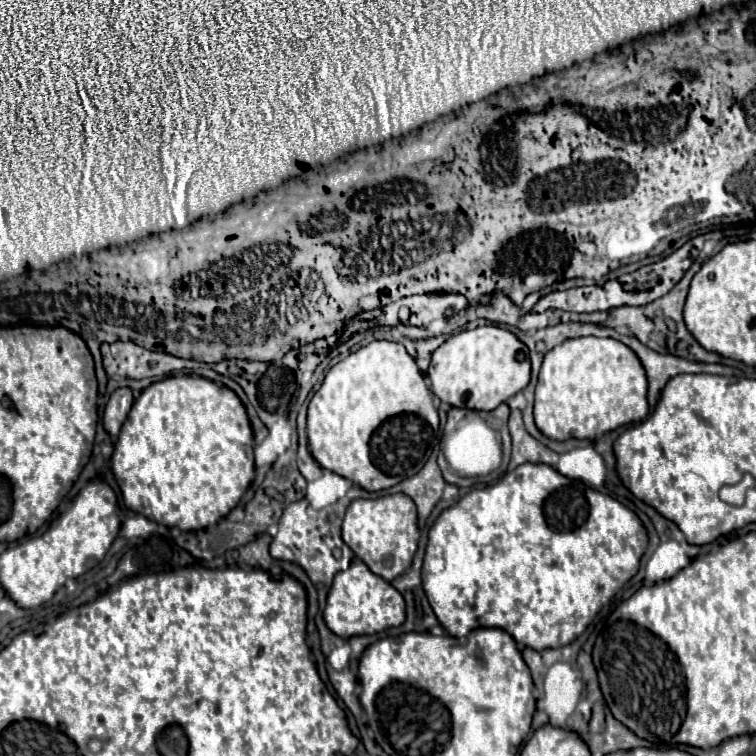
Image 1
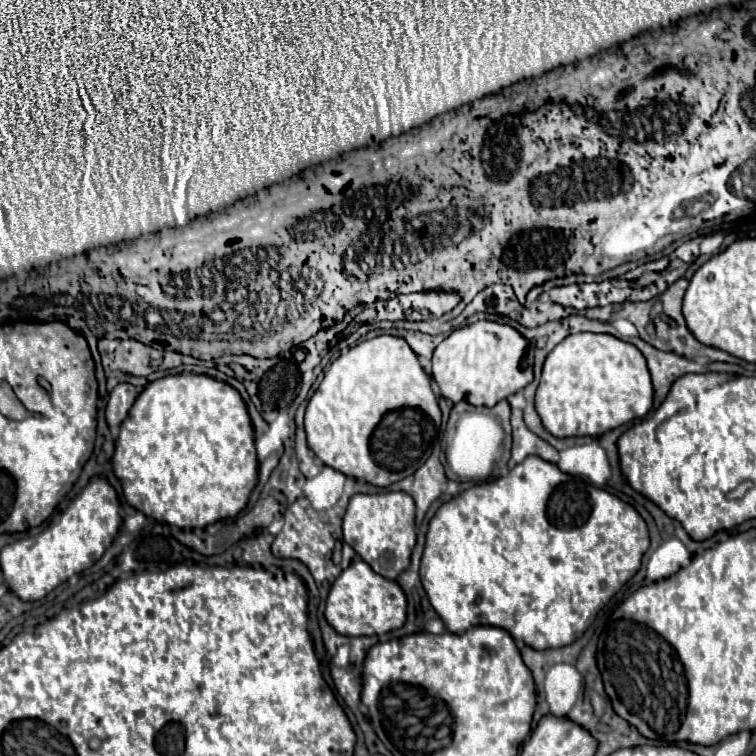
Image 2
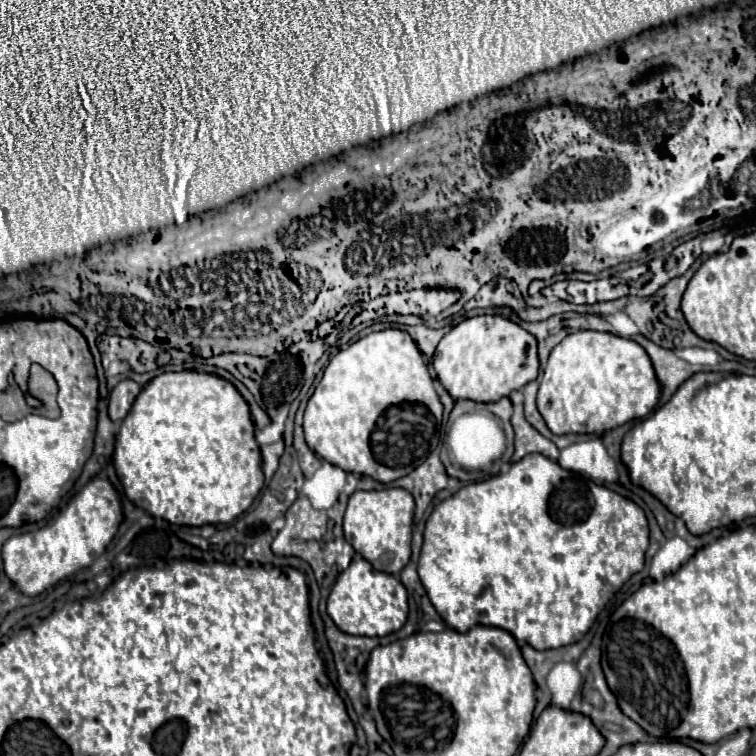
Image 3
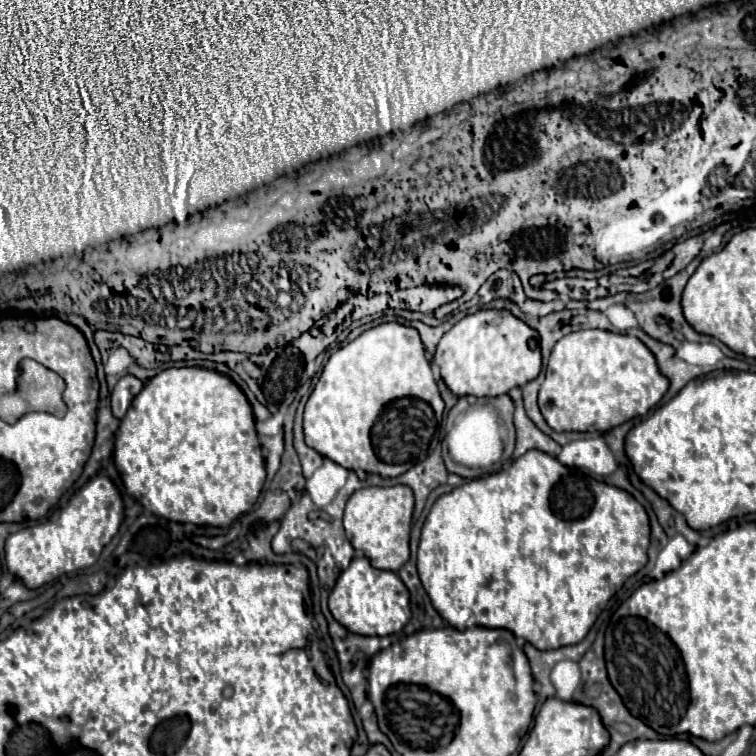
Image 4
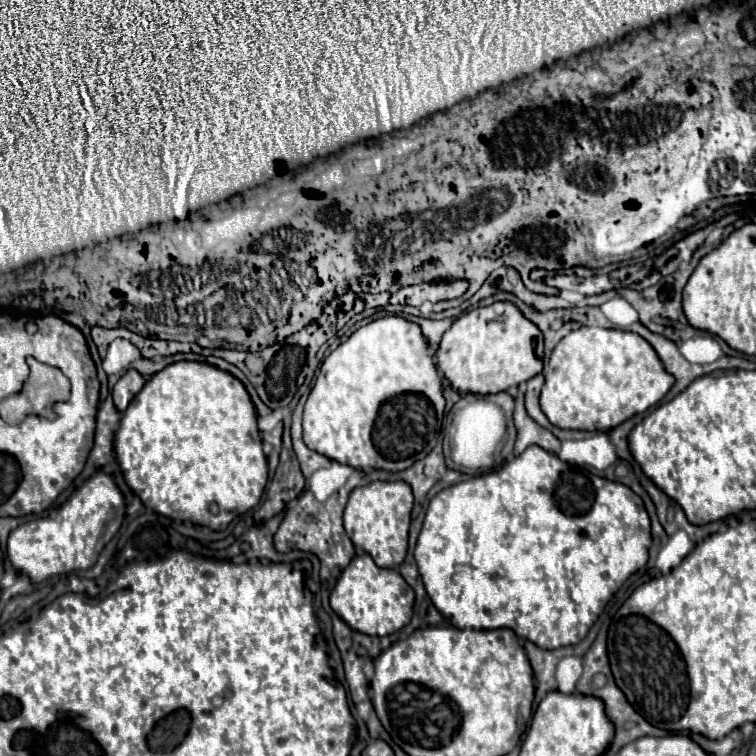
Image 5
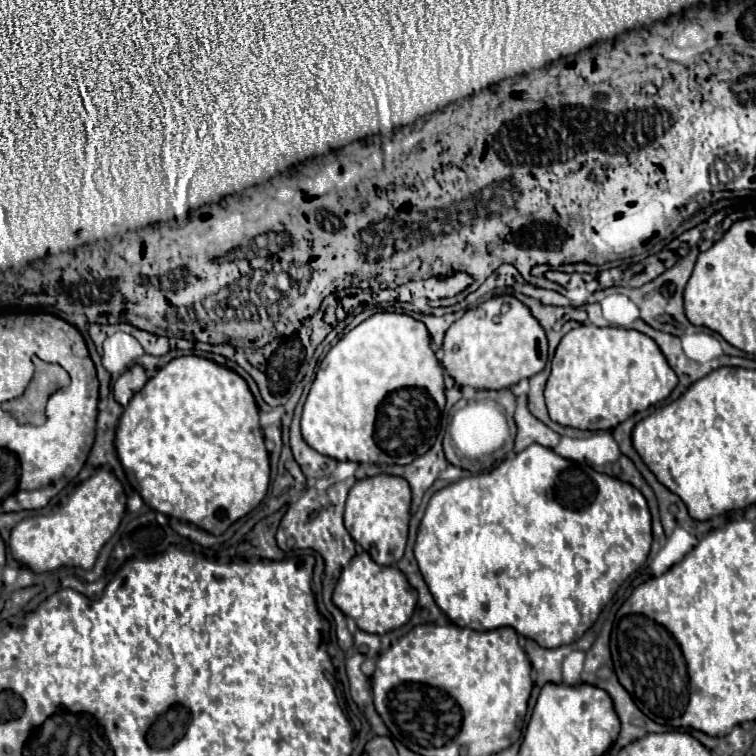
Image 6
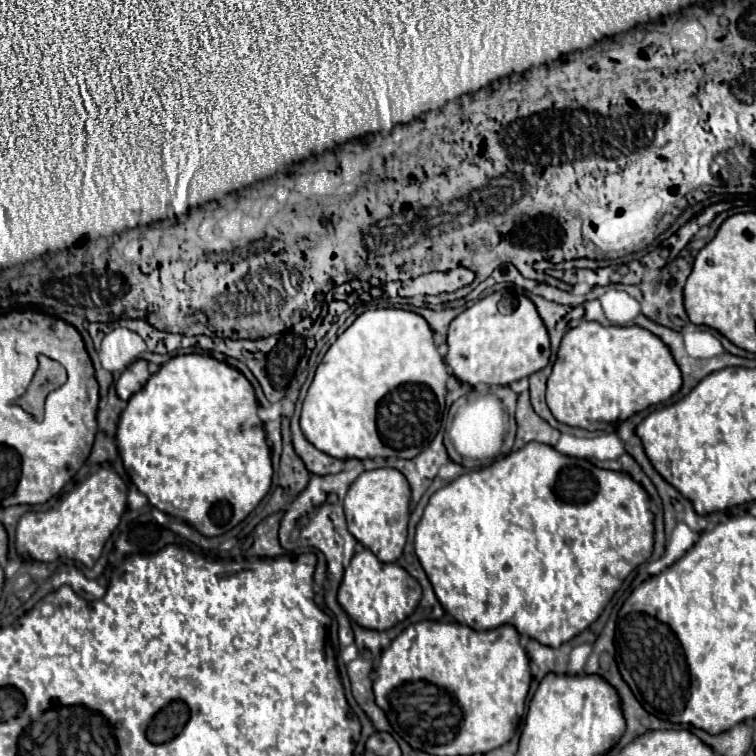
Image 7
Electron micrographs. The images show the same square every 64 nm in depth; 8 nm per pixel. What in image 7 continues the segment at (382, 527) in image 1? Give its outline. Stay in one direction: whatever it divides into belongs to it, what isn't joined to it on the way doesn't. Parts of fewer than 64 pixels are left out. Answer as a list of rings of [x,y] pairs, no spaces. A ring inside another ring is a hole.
[[[378,468],[362,472],[348,488],[344,500],[346,524],[350,534],[380,562],[396,562],[406,544],[406,528],[410,516],[410,486],[406,478],[394,468]]]

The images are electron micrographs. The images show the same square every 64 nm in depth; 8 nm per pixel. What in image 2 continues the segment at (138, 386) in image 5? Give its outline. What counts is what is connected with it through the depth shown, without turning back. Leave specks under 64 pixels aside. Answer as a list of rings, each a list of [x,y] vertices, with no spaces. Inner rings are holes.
[[[118,384],[108,398],[108,406],[106,406],[106,422],[112,430],[116,430],[122,420],[128,416],[134,400],[136,400],[138,392],[132,384]]]

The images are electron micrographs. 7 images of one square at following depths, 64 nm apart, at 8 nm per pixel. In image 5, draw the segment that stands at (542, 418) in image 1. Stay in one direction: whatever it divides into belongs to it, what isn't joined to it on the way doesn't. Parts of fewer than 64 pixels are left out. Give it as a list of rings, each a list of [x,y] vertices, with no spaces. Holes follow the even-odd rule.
[[[582,326],[564,336],[552,350],[540,408],[558,428],[610,430],[658,404],[672,384],[672,376],[642,336],[626,330]]]

